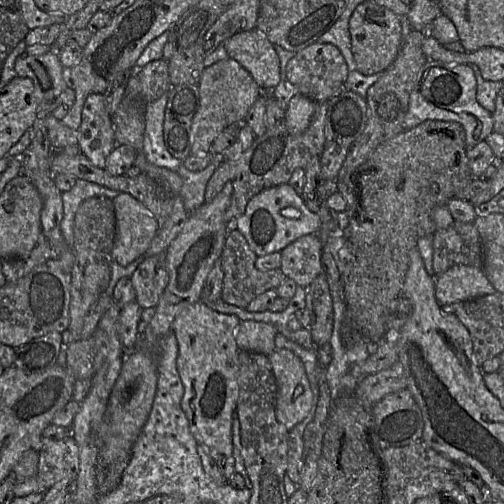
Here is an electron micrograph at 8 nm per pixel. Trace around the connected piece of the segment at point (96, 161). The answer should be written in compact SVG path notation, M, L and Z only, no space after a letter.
M92 93L87 96L78 131L78 146L81 153L93 165L105 169L106 160L117 144L112 116L106 110L103 94Z

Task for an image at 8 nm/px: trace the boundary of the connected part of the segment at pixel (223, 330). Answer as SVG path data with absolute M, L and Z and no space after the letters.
M198 301L179 313L171 326L178 343L177 370L184 386L182 409L198 444L209 447L212 458L229 479L235 471L232 418L239 398L239 348L235 331L241 320L234 314L217 312Z

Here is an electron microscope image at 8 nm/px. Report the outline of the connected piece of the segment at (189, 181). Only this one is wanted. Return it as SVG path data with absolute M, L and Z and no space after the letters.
M213 156L212 162L200 171L190 171L179 165L177 173L181 176L183 185L179 196L182 198L186 212L194 212L204 201L207 183L221 162L221 156Z

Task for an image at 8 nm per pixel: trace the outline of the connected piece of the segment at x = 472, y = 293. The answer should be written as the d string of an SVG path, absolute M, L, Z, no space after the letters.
M456 265L435 278L435 298L441 306L475 299L495 291L481 267Z

